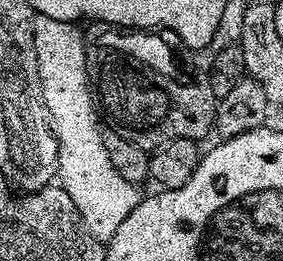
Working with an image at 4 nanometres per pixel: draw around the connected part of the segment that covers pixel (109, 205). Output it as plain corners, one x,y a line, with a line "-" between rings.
36,17
35,31
33,32
33,48
37,48
37,68
41,80
41,92
45,100
47,115
51,118
51,127
55,138
59,142
59,164
57,178
63,190
73,200
81,220
87,231
104,244
110,242
113,232
121,228
125,216
137,208
141,197
140,187
136,183
125,180
117,168
109,160
101,138
101,122
97,117
97,106
93,101
91,85
87,83
87,52
88,43
83,43
83,34
80,27
74,22
53,20
52,18

